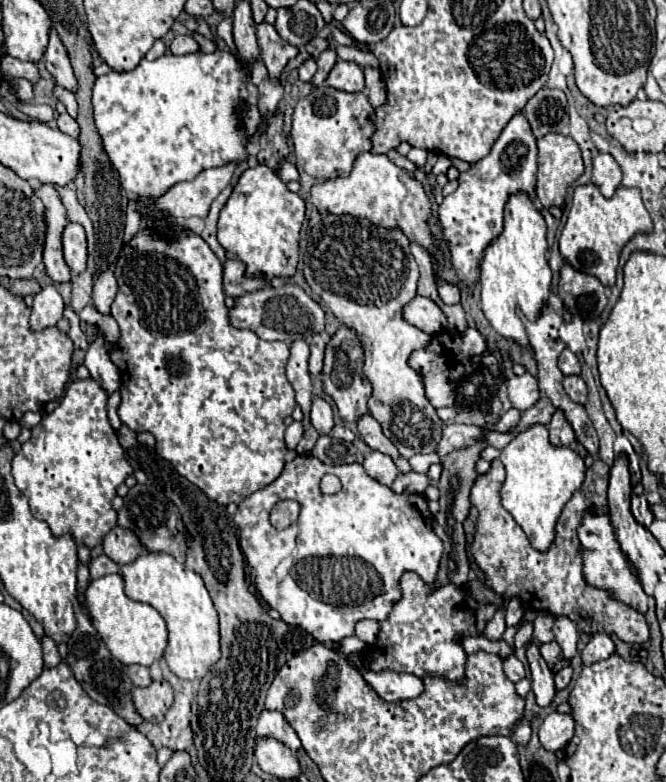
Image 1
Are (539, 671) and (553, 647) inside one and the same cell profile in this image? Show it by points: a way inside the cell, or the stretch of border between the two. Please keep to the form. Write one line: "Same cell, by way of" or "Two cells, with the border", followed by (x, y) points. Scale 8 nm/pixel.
Two cells, with the border (539, 647), (540, 653), (542, 654), (542, 657), (546, 660), (548, 667), (550, 667), (551, 670), (554, 670)

